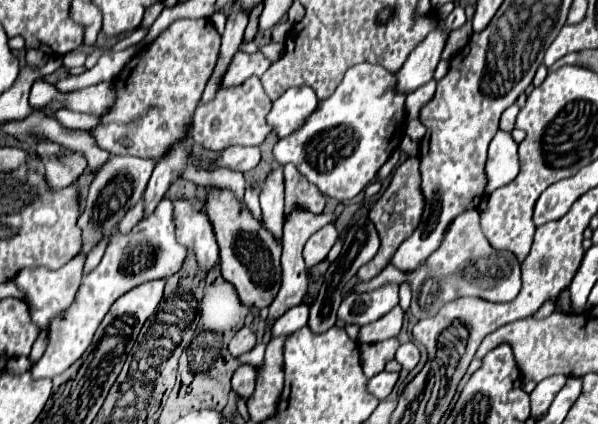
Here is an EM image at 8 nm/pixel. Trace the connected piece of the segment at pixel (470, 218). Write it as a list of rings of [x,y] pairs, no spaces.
[[[472,208],[462,212],[448,228],[440,248],[428,256],[418,268],[412,272],[402,272],[388,264],[374,280],[362,284],[354,284],[352,292],[370,292],[374,288],[380,288],[390,282],[406,282],[412,286],[412,304],[410,312],[420,318],[434,316],[446,302],[458,298],[458,296],[478,296],[490,302],[510,302],[520,292],[520,270],[518,260],[512,256],[502,258],[500,254],[490,246],[486,240],[482,228],[480,228],[480,214],[478,209]]]

